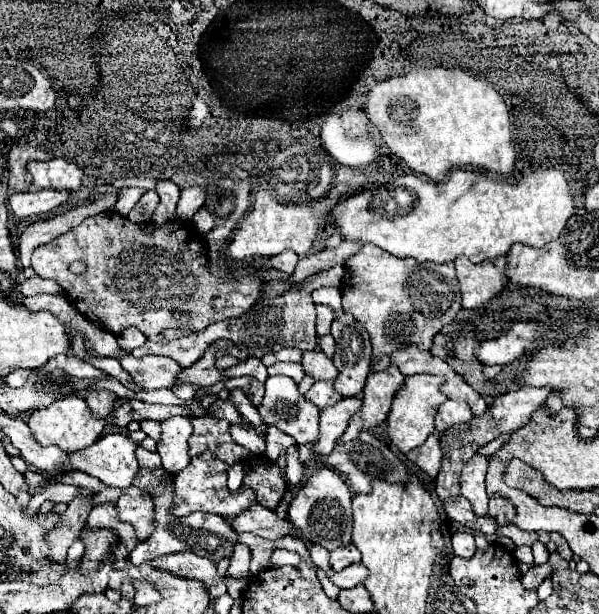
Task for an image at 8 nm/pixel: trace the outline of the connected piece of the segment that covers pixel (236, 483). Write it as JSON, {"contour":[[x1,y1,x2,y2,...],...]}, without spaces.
{"contour":[[237,464,228,470,228,488,231,491,237,491,243,483,245,470,243,465]]}

